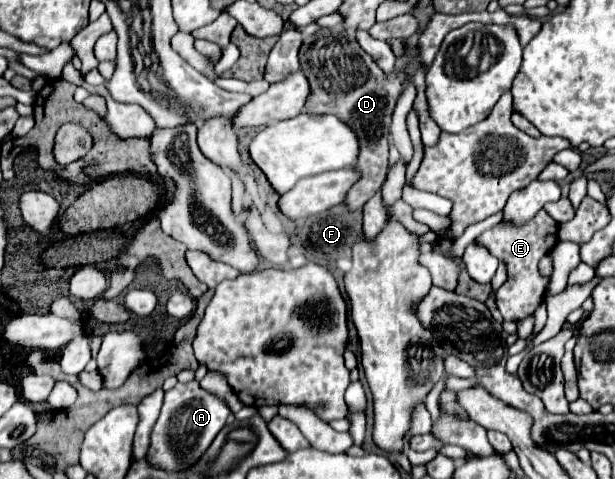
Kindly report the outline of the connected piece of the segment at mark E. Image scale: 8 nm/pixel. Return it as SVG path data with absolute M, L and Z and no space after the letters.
M537 212L537 216L527 222L523 228L513 228L505 224L497 224L495 228L483 232L477 242L485 244L489 252L501 260L507 268L507 280L503 286L495 292L497 298L497 308L505 320L515 320L521 322L527 316L533 316L537 306L543 302L547 286L549 286L549 276L541 276L539 272L539 260L547 256L555 246L557 246L557 222L545 212Z

